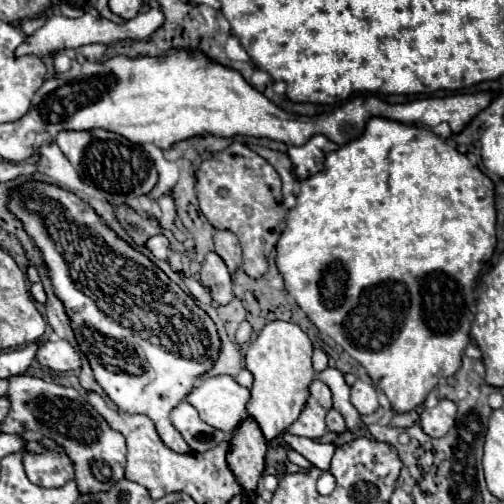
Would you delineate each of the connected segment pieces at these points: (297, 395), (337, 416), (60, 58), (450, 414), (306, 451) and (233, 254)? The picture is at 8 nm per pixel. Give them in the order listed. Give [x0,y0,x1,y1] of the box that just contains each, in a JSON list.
[[246,322,316,442],[326,408,346,434],[54,52,72,74],[420,400,456,438],[288,436,334,473],[214,230,242,274]]

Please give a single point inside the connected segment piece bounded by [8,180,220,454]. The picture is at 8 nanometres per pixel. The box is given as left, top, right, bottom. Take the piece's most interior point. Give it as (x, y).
(128, 316)

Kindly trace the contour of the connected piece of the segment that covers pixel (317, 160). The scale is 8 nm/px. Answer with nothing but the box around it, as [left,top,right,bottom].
[288,136,338,180]

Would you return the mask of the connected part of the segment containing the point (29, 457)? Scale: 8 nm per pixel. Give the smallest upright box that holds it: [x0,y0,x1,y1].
[24,438,74,488]

